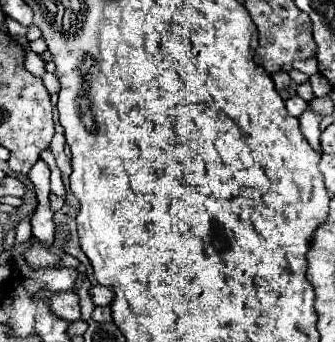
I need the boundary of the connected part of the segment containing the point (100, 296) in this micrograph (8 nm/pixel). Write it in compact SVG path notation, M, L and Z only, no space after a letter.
M94 285L88 289L90 297L92 297L92 303L96 307L104 307L104 305L110 305L112 303L112 289L110 287L102 287L102 285Z

